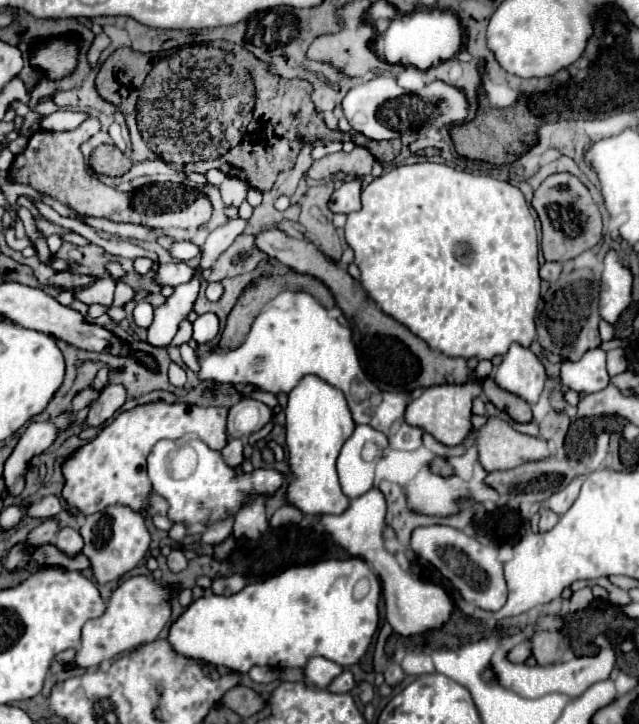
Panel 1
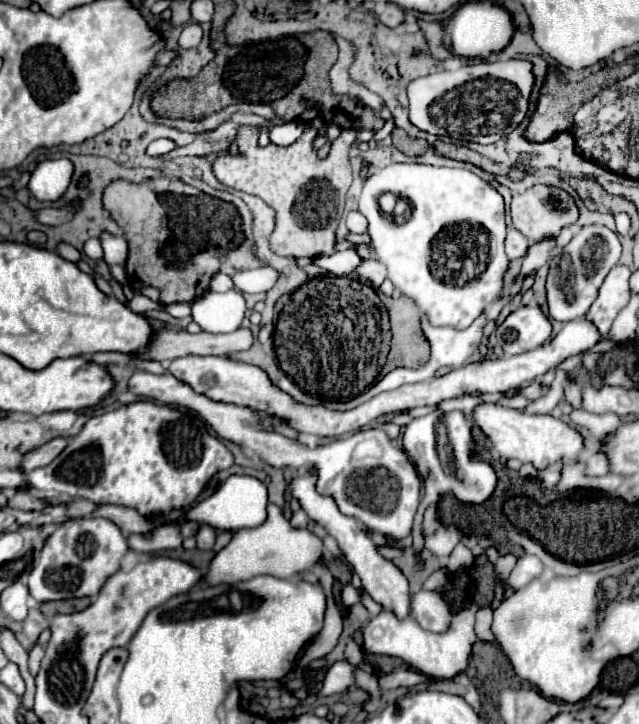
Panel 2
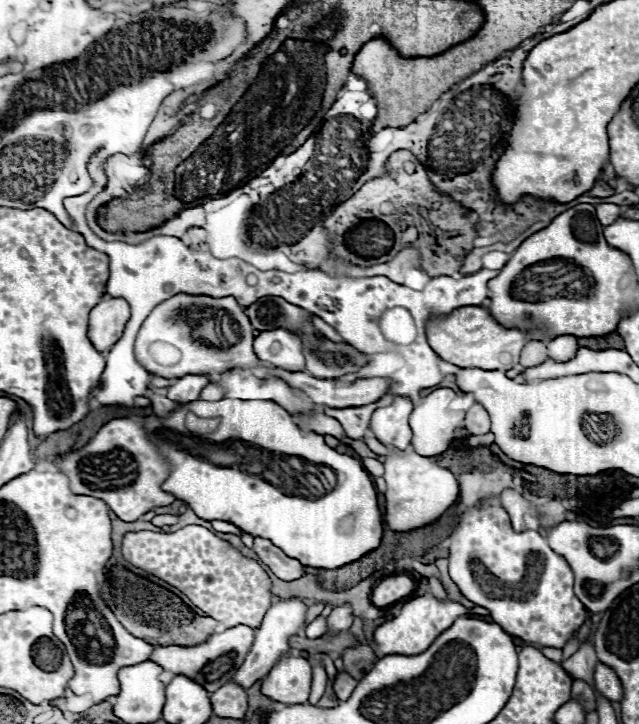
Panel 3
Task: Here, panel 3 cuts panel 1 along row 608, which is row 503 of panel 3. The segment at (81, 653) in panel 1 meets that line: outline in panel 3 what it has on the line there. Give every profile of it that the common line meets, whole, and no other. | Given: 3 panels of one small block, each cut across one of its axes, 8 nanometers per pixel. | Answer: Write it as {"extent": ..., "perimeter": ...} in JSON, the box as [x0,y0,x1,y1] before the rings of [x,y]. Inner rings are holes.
{"extent":[54,418,176,522],"perimeter":[[[114,418],[106,422],[82,448],[56,456],[54,466],[66,474],[74,494],[88,494],[104,500],[124,522],[134,522],[152,508],[168,506],[176,500],[160,488],[162,480],[168,476],[168,464],[146,438],[142,424],[130,418]]]}

